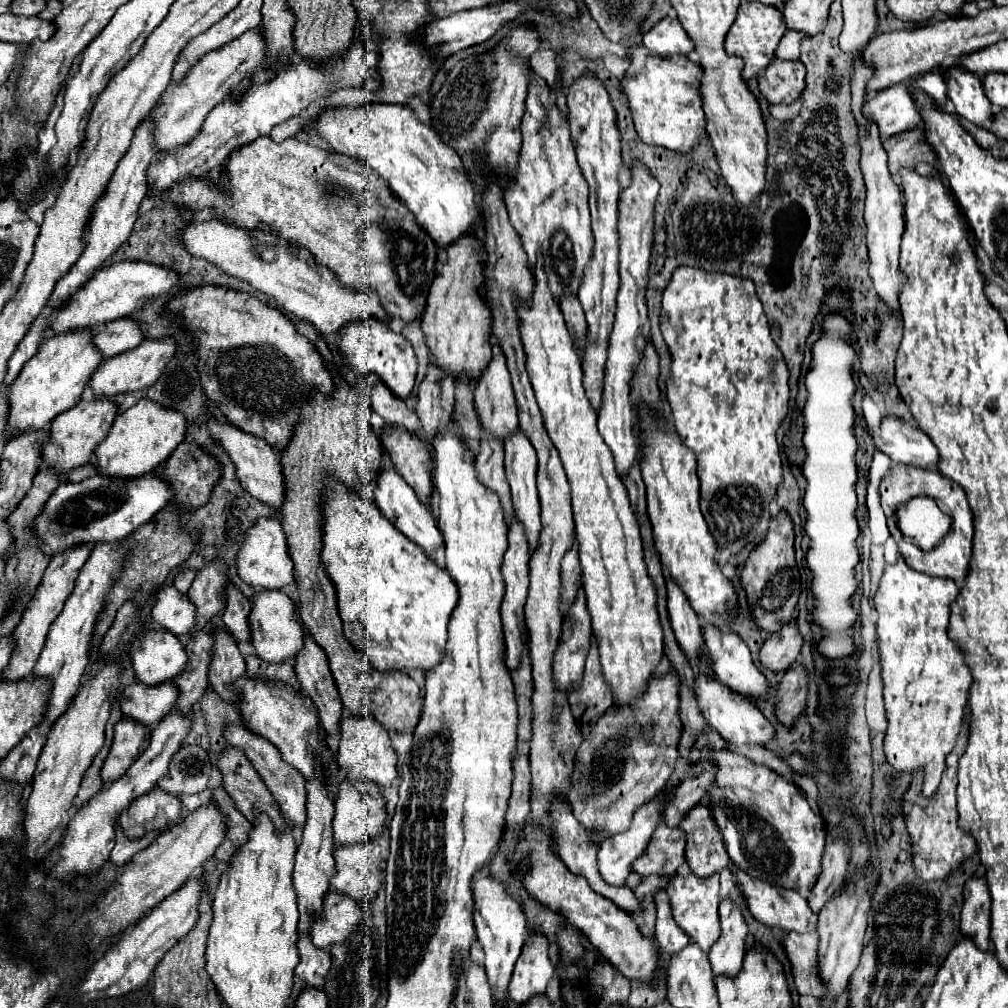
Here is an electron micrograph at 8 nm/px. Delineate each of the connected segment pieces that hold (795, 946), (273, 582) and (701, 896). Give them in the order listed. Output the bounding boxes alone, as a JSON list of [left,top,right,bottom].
[[781,933,823,997],[237,519,293,591],[665,873,719,953]]

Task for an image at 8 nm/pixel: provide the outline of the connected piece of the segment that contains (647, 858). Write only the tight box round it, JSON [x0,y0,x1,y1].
[631,823,685,877]

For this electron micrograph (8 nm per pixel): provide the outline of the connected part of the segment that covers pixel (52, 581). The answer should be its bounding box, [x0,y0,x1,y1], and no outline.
[1,545,91,681]

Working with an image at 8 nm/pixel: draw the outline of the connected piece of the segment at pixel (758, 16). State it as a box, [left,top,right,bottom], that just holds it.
[725,1,785,79]

